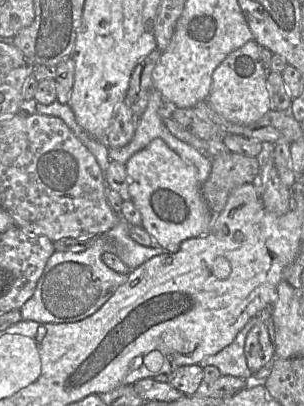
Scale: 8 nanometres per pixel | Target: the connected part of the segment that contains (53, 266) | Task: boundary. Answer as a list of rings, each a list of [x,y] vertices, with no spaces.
[[[123,218],[87,249],[80,252],[55,251],[48,259],[37,282],[34,294],[20,308],[21,318],[38,323],[70,323],[94,314],[123,284],[128,275],[120,274],[102,261],[103,253],[113,253],[130,270],[134,270],[150,258],[163,253],[161,247],[148,247],[129,236],[130,224]]]

